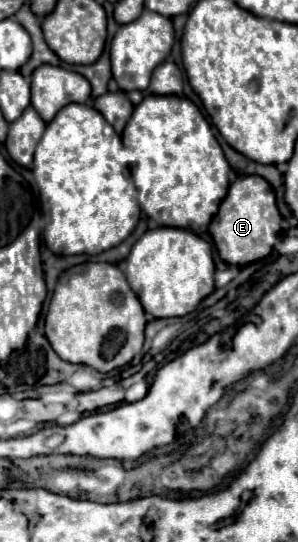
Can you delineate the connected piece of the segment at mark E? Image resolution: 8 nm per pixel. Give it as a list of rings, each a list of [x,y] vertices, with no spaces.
[[[244,175],[230,185],[226,199],[220,203],[220,211],[210,223],[210,235],[222,261],[228,265],[246,265],[272,251],[274,239],[280,233],[280,221],[282,217],[270,183],[260,175]]]

